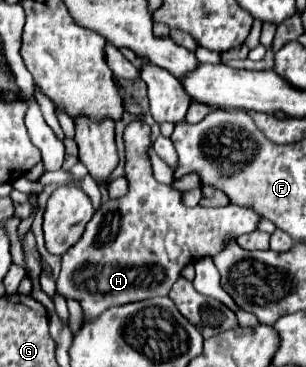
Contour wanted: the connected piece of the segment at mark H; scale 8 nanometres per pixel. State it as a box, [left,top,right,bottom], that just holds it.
[56,119,259,317]

